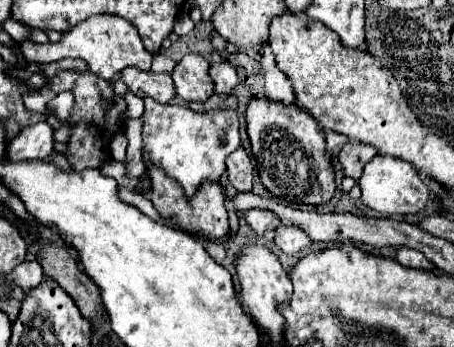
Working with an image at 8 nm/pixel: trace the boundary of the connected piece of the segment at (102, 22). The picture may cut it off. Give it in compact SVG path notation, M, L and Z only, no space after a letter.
M90 17L86 21L74 25L74 29L68 29L66 33L62 33L62 39L58 43L32 43L32 41L24 41L22 45L22 53L26 57L26 61L40 61L40 63L52 63L64 57L78 57L84 59L90 67L90 71L106 81L110 81L114 75L118 75L122 69L126 67L138 67L142 71L150 69L152 63L152 55L146 53L142 39L138 37L138 31L134 31L134 27L120 19L120 17Z

